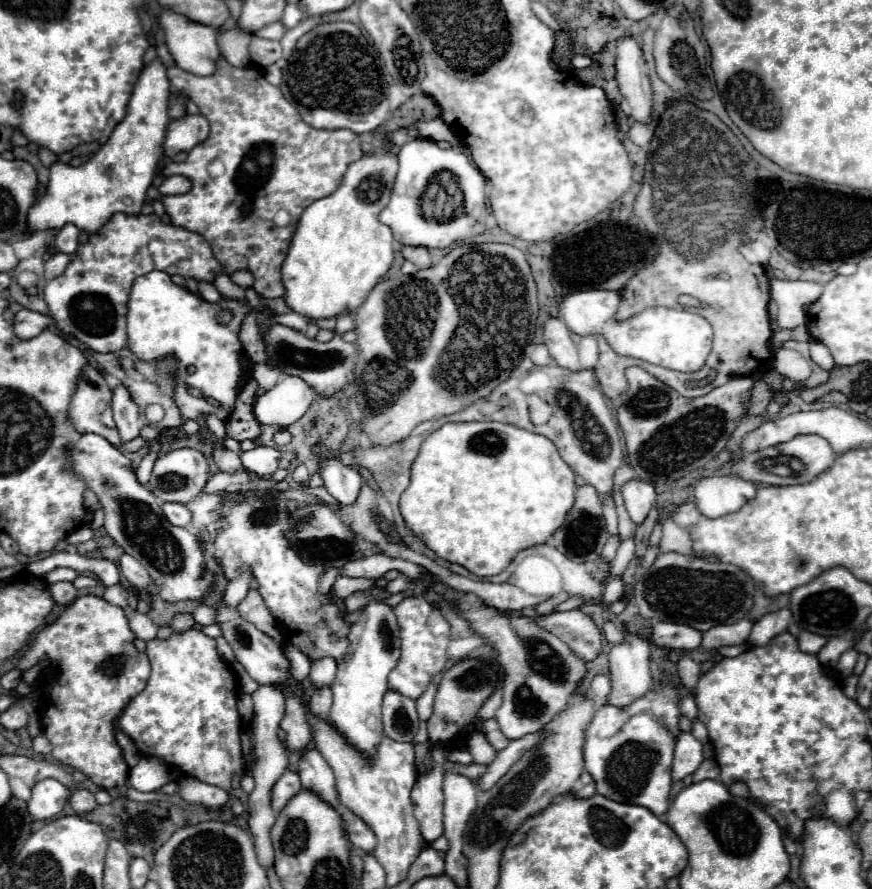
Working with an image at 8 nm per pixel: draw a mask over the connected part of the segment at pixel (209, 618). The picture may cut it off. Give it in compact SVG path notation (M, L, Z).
M199 604L197 610L193 612L193 618L197 624L203 624L203 626L209 626L215 622L215 616L217 616L217 610L213 606L207 606L207 604Z

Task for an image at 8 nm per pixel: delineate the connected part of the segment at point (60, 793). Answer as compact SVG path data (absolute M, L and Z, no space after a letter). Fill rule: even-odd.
M53 778L41 780L39 784L33 786L31 798L27 802L31 818L33 820L55 818L63 810L65 802L67 802L67 796L69 796L69 790L61 782L53 780Z

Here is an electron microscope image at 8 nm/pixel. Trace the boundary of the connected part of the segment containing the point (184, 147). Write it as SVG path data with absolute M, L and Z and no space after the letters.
M187 114L181 120L173 120L165 134L165 162L169 162L177 152L189 152L209 136L209 122L205 116Z

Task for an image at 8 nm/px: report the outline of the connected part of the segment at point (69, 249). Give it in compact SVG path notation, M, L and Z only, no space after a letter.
M73 224L63 226L59 230L59 234L57 234L57 240L55 240L57 250L63 252L63 254L73 254L77 250L77 246L79 246L79 234L81 232L79 232L77 226L73 226Z

